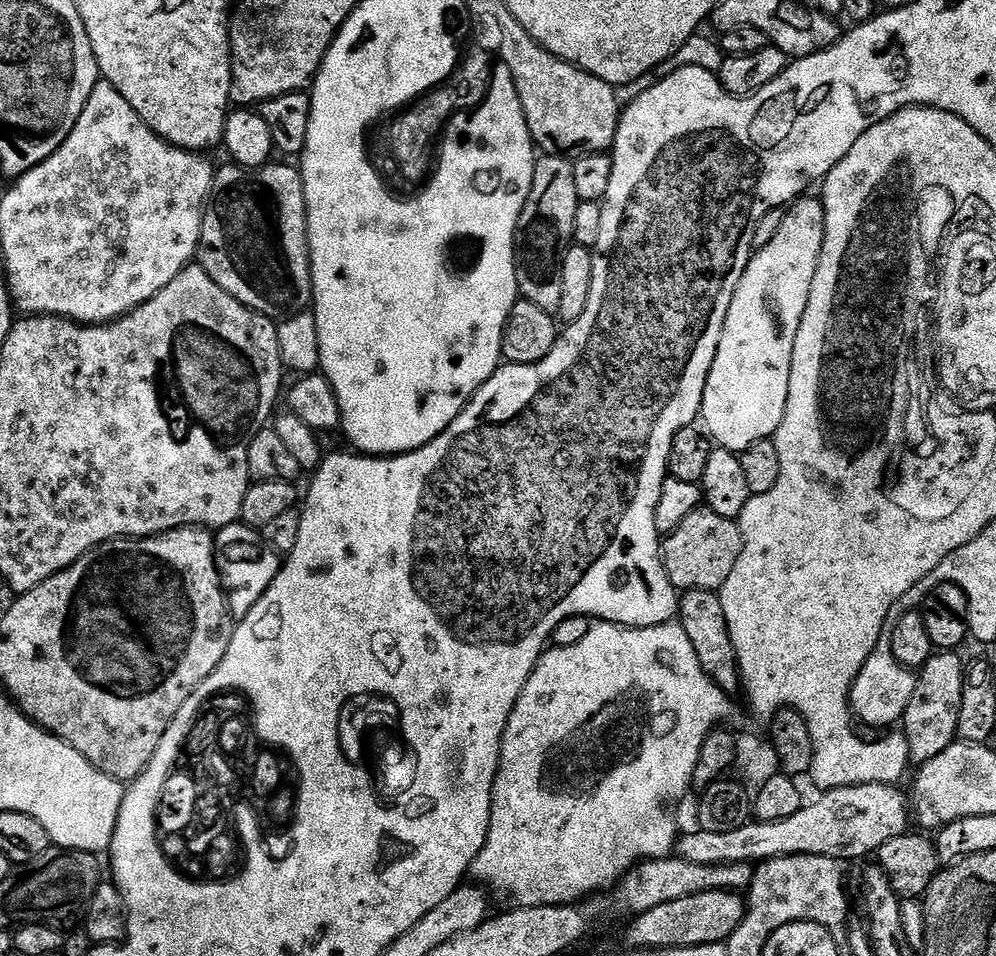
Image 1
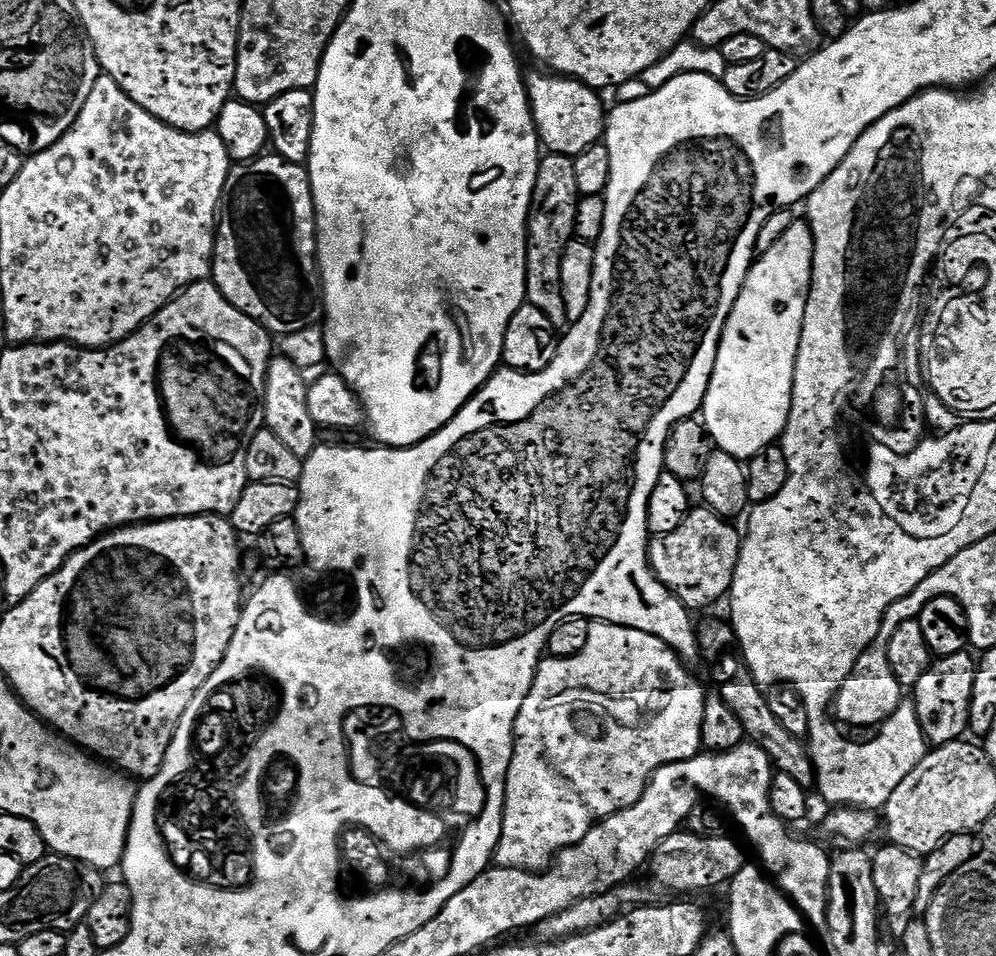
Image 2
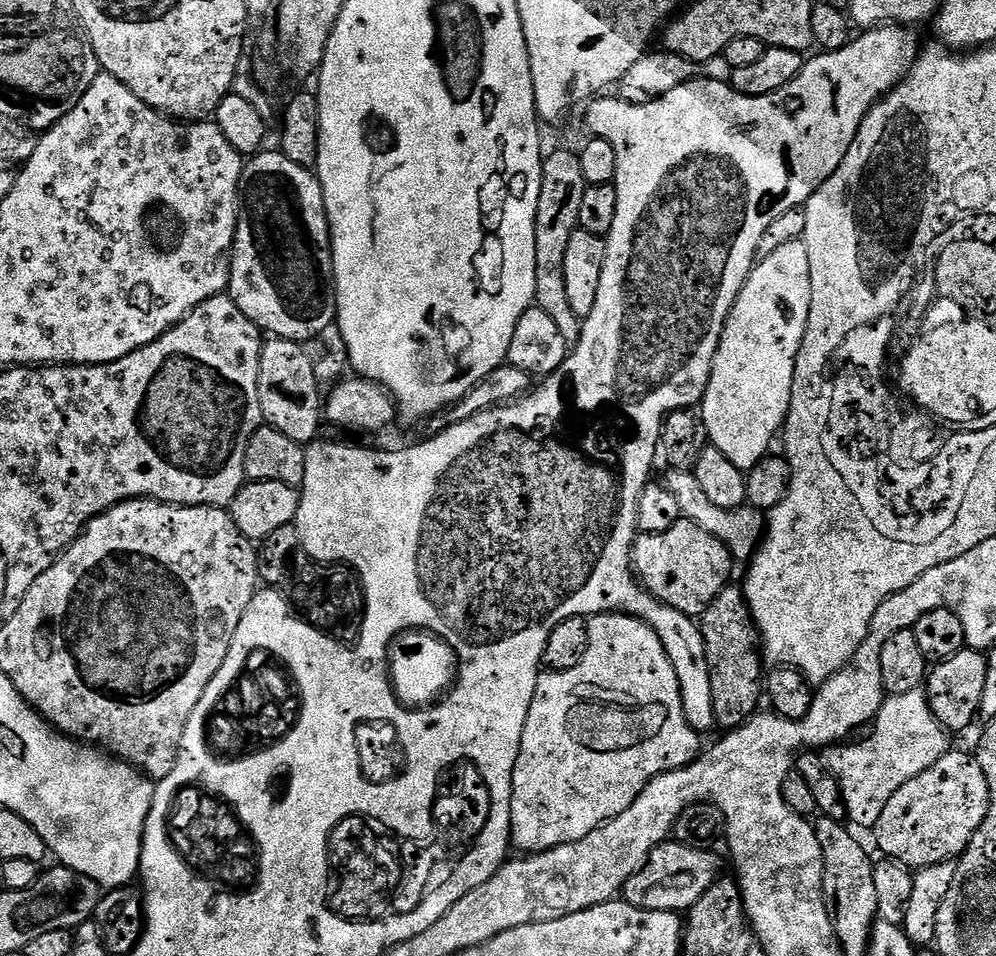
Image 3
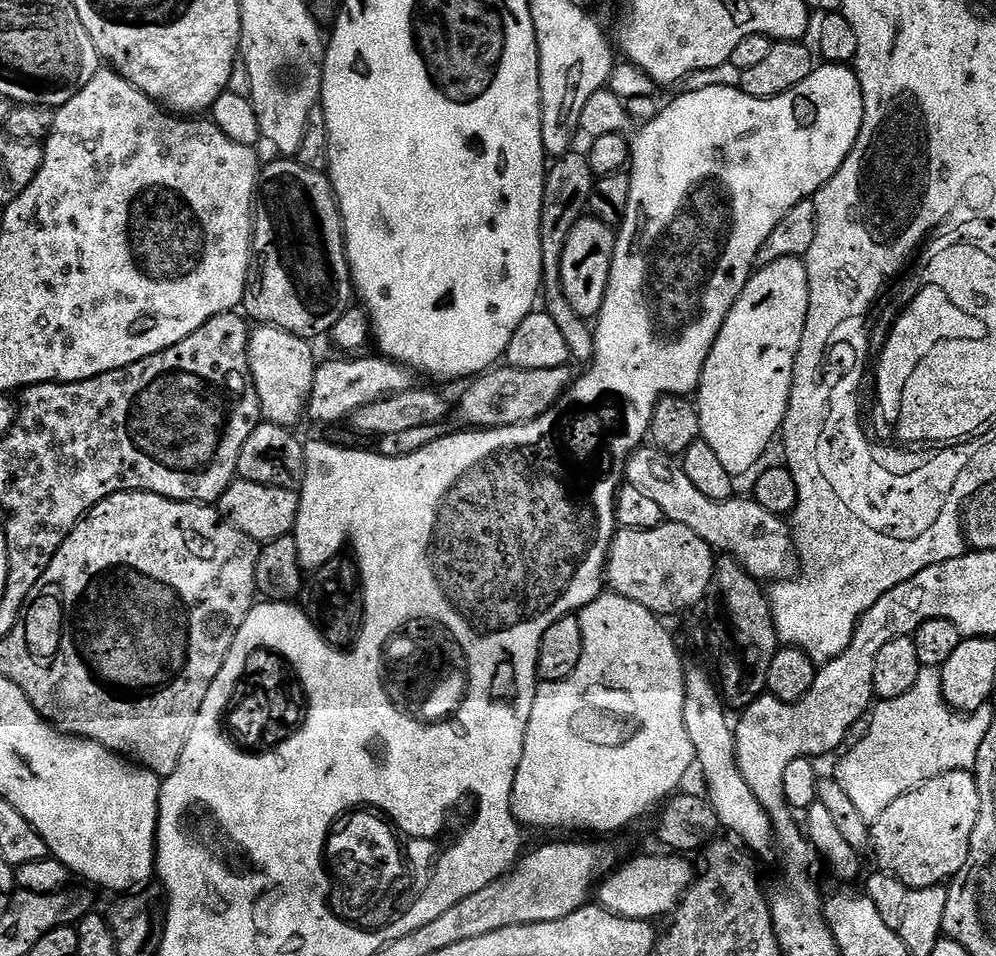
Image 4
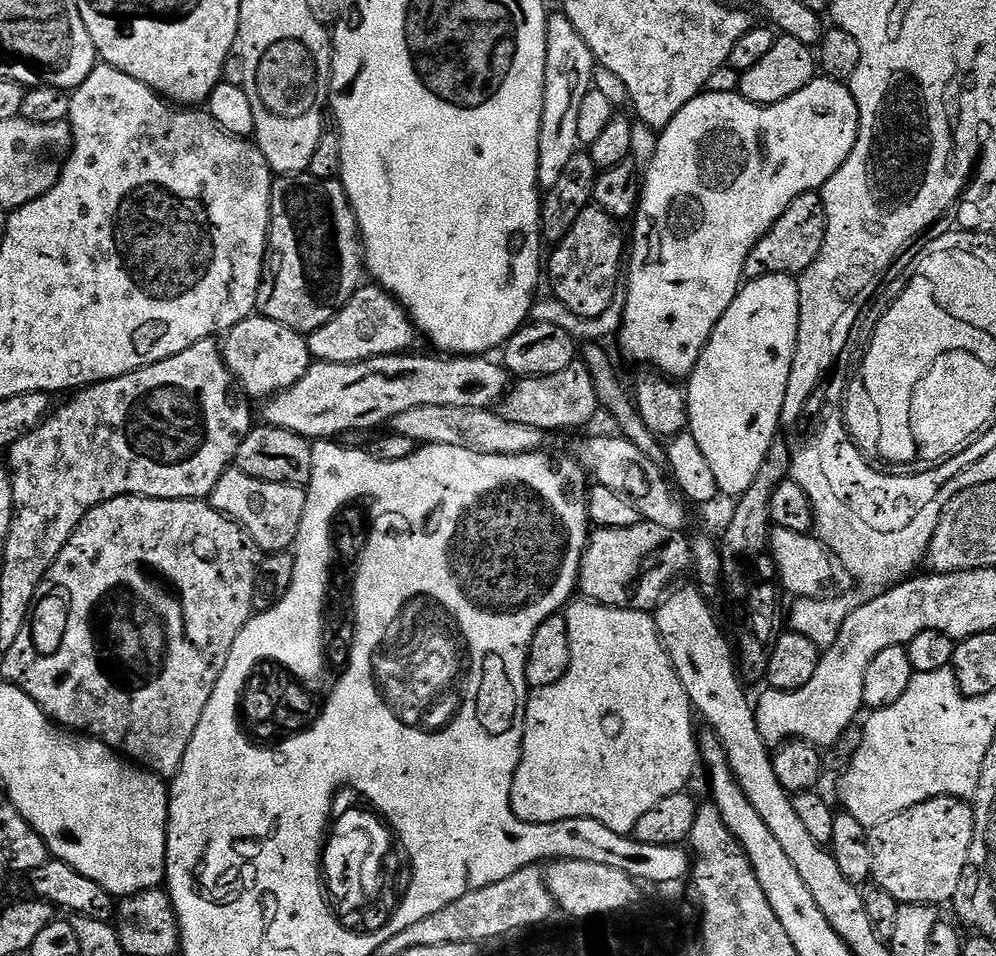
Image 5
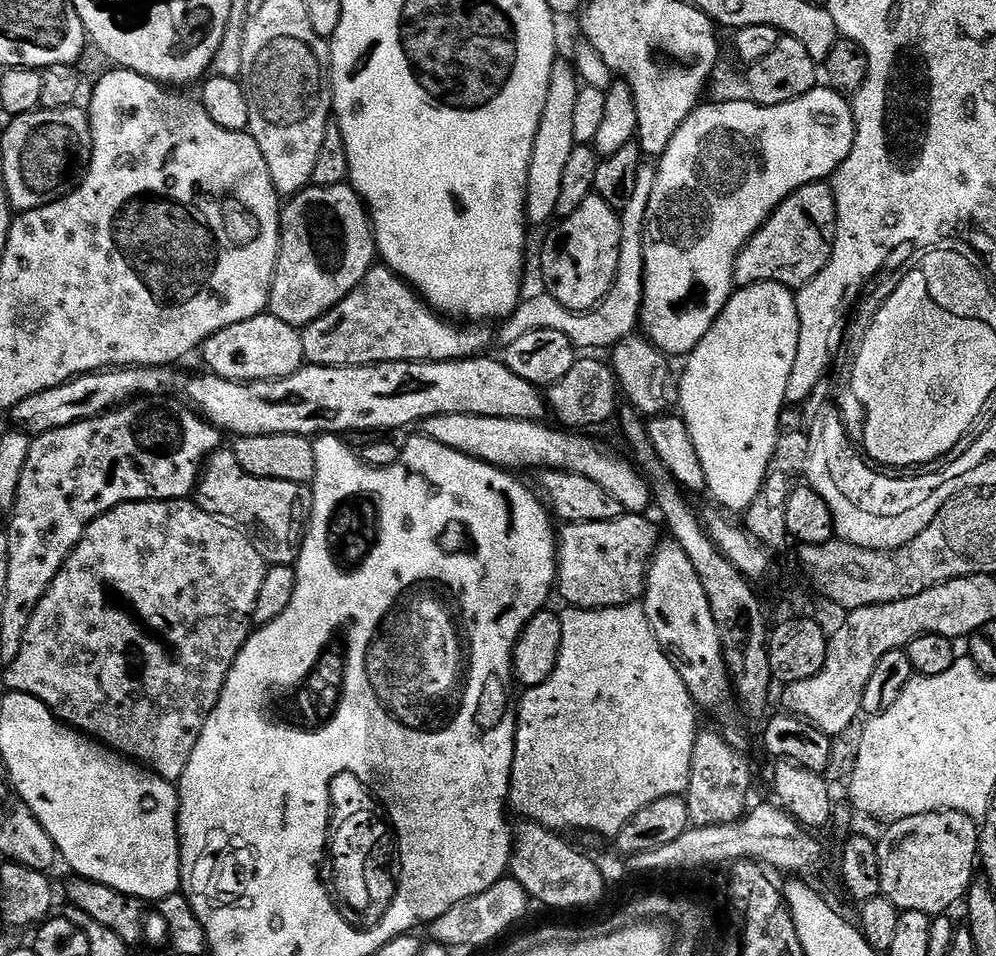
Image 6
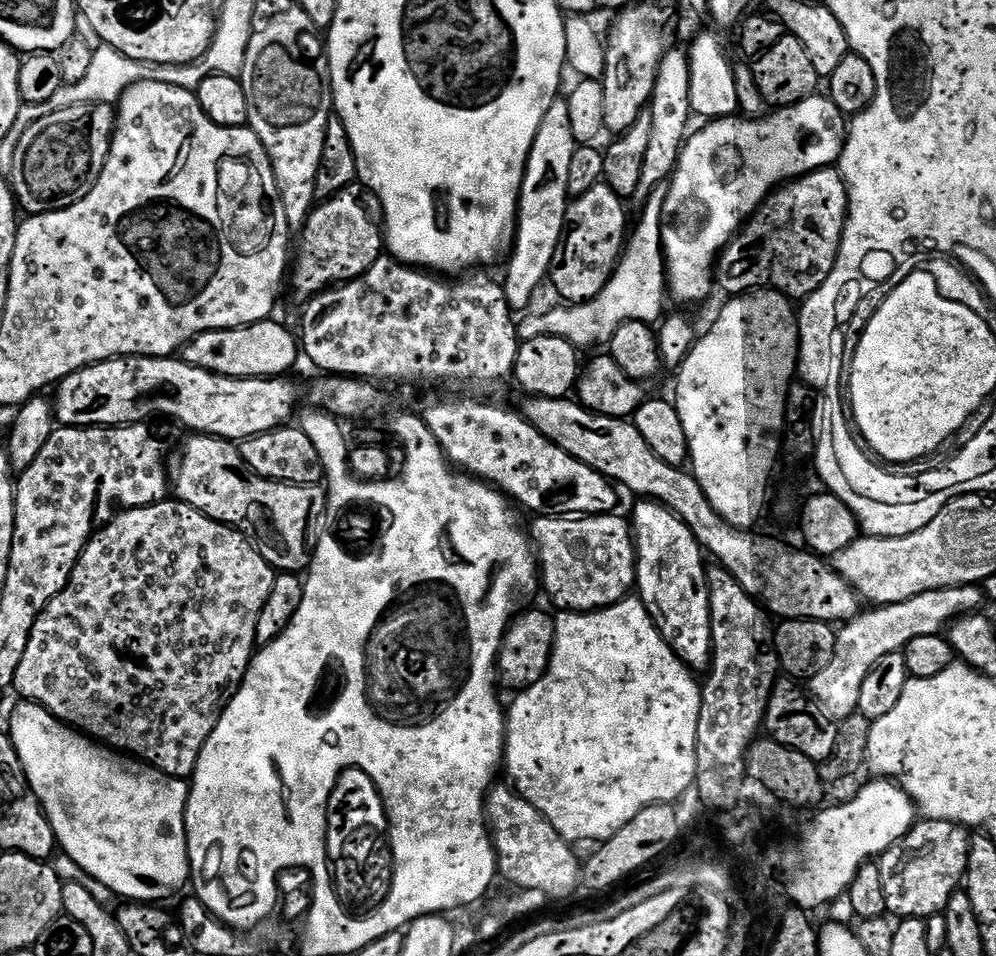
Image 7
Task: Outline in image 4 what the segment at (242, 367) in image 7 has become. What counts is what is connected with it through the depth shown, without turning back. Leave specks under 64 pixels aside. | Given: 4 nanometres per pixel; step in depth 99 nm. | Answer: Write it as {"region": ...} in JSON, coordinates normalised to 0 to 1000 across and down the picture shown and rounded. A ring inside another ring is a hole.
{"region":[[[262,339],[250,346],[249,392],[253,394],[253,407],[259,412],[261,434],[268,442],[296,449],[297,442],[306,438],[319,384],[313,363],[302,351],[270,339]]]}

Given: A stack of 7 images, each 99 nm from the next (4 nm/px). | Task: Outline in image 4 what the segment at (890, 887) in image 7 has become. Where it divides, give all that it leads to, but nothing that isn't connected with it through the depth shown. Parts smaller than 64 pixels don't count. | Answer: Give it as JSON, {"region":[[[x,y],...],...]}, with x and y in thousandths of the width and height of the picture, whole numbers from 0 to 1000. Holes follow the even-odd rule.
{"region":[[[975,806],[951,808],[942,814],[934,814],[926,822],[906,831],[898,843],[886,850],[886,856],[874,859],[873,891],[880,894],[883,911],[893,912],[902,918],[912,930],[942,927],[955,922],[970,906],[974,893],[974,877],[982,860],[984,836],[980,813]]]}

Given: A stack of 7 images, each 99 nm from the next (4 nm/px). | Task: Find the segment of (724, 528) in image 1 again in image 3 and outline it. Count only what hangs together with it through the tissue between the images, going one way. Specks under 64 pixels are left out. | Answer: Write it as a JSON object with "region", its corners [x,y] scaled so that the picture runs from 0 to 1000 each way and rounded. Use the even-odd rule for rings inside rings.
{"region":[[[684,543],[673,554],[653,559],[652,556],[640,560],[639,568],[635,571],[635,588],[637,597],[651,620],[660,623],[666,632],[671,632],[677,638],[687,640],[690,644],[701,646],[721,626],[726,615],[732,614],[735,603],[737,583],[733,575],[717,559],[713,559],[695,544]]]}

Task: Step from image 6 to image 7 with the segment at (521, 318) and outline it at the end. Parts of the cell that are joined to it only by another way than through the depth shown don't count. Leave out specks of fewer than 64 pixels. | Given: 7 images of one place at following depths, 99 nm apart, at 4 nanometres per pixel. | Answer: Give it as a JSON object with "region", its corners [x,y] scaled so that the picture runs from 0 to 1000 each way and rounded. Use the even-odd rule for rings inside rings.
{"region":[[[672,187],[661,190],[646,210],[647,218],[643,230],[636,237],[628,260],[623,264],[617,285],[604,306],[586,318],[562,320],[544,328],[527,329],[519,338],[518,353],[523,359],[540,353],[564,353],[580,366],[592,364],[596,360],[608,362],[614,356],[620,342],[633,336],[647,339],[660,338],[667,328],[667,310],[670,309],[670,275],[664,257],[664,226],[670,204]]]}

